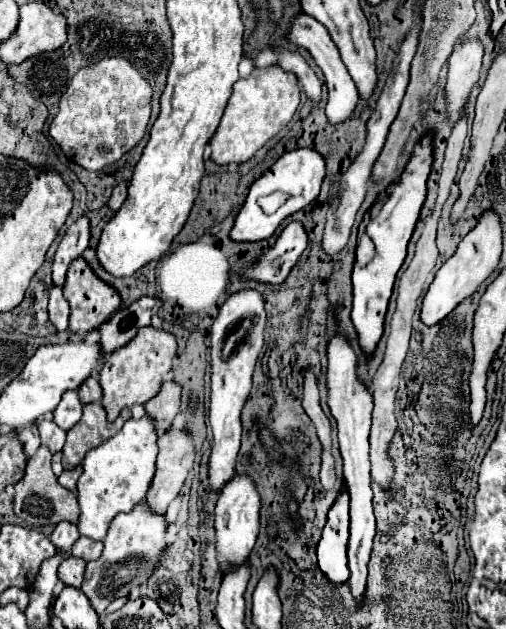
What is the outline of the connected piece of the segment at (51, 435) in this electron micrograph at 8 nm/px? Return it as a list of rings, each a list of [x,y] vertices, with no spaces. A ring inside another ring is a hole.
[[[52,419],[40,421],[38,431],[40,431],[40,437],[42,437],[42,445],[46,445],[52,453],[56,453],[56,451],[60,451],[64,447],[66,431],[58,429],[58,425],[54,425]]]

